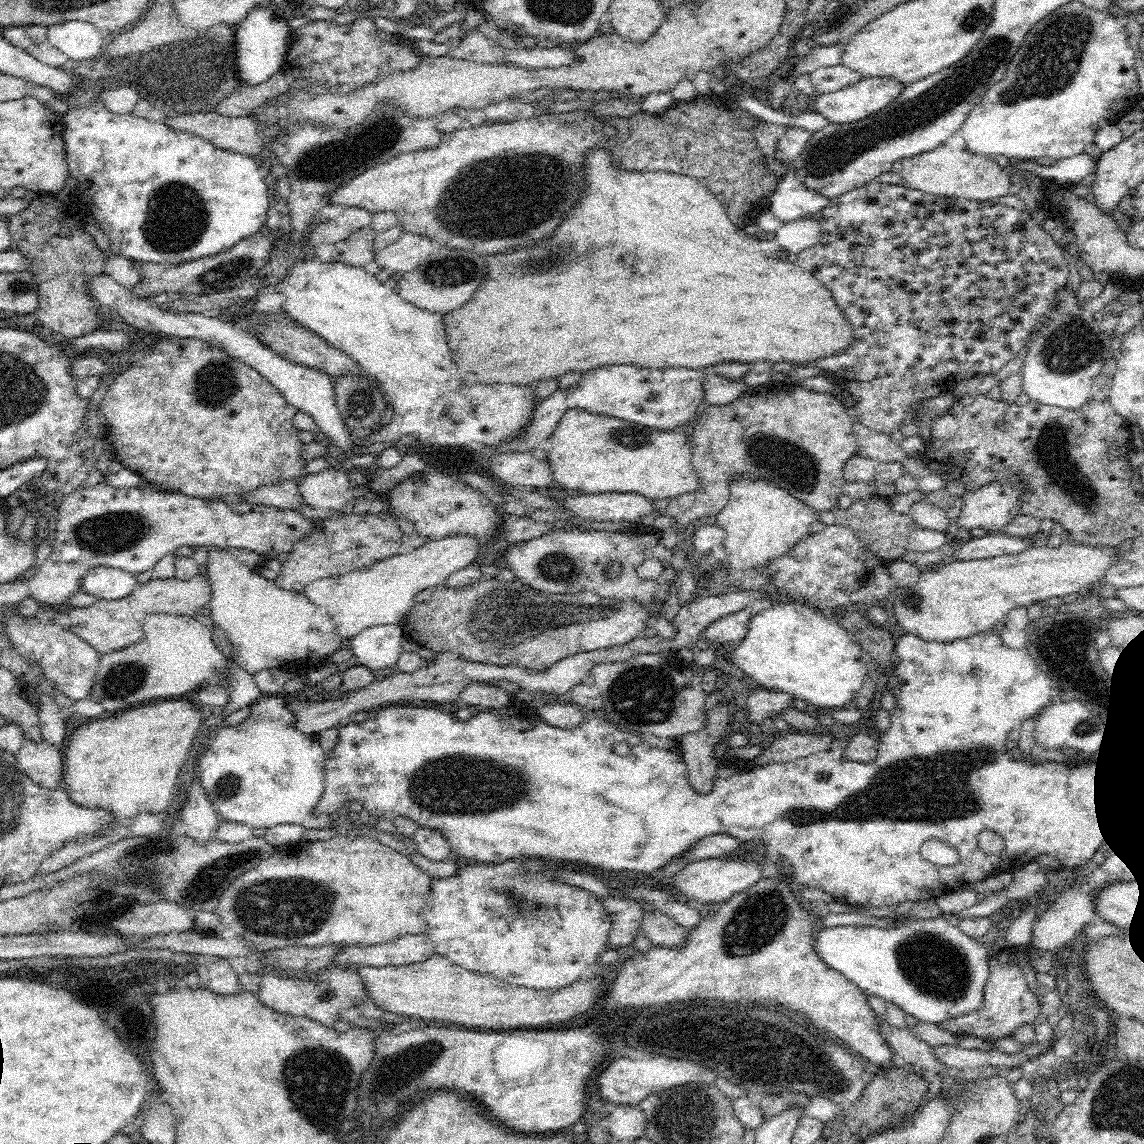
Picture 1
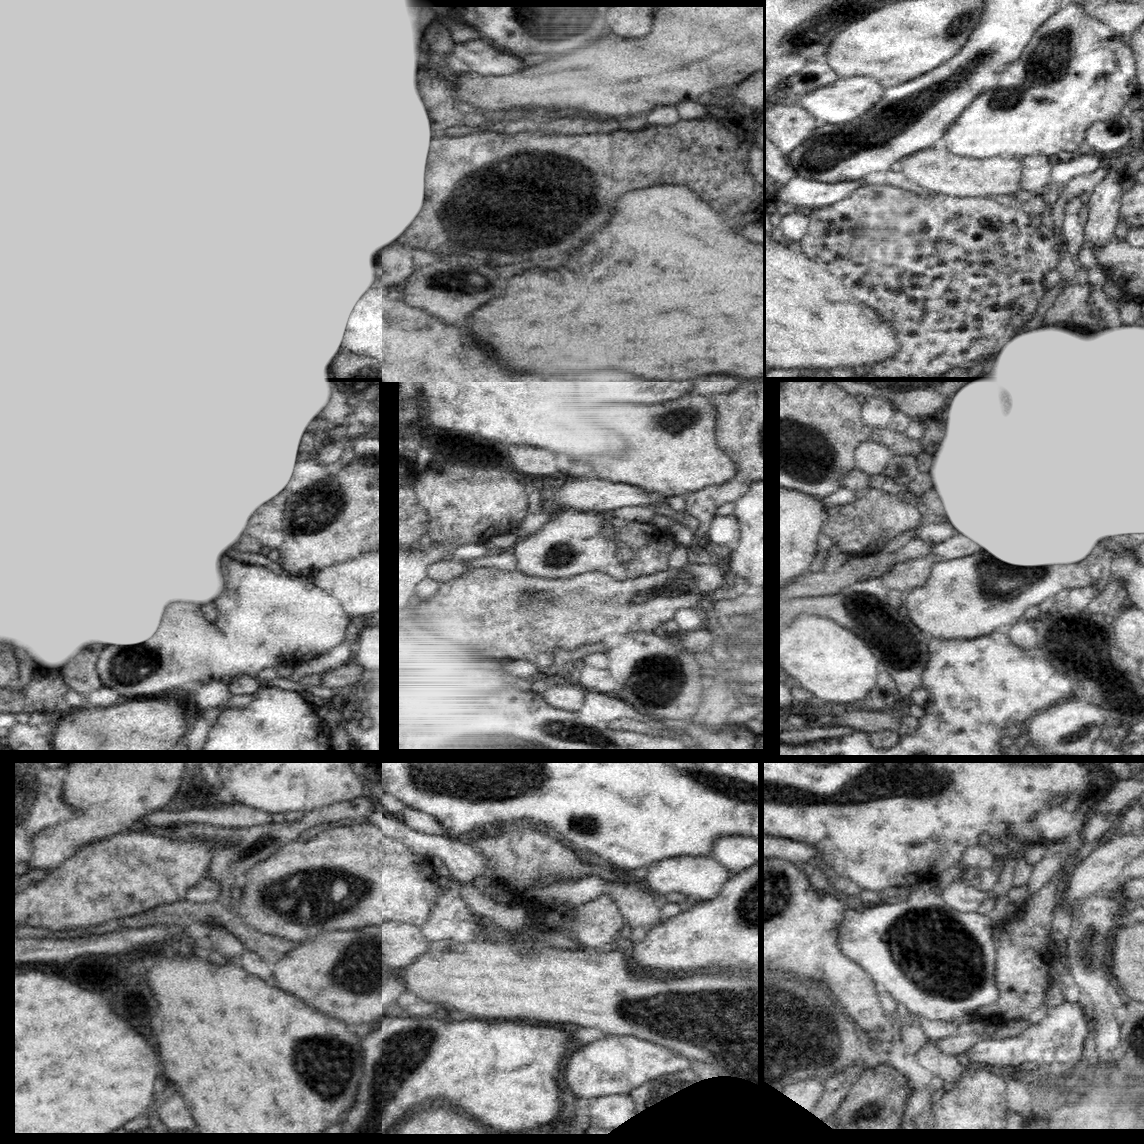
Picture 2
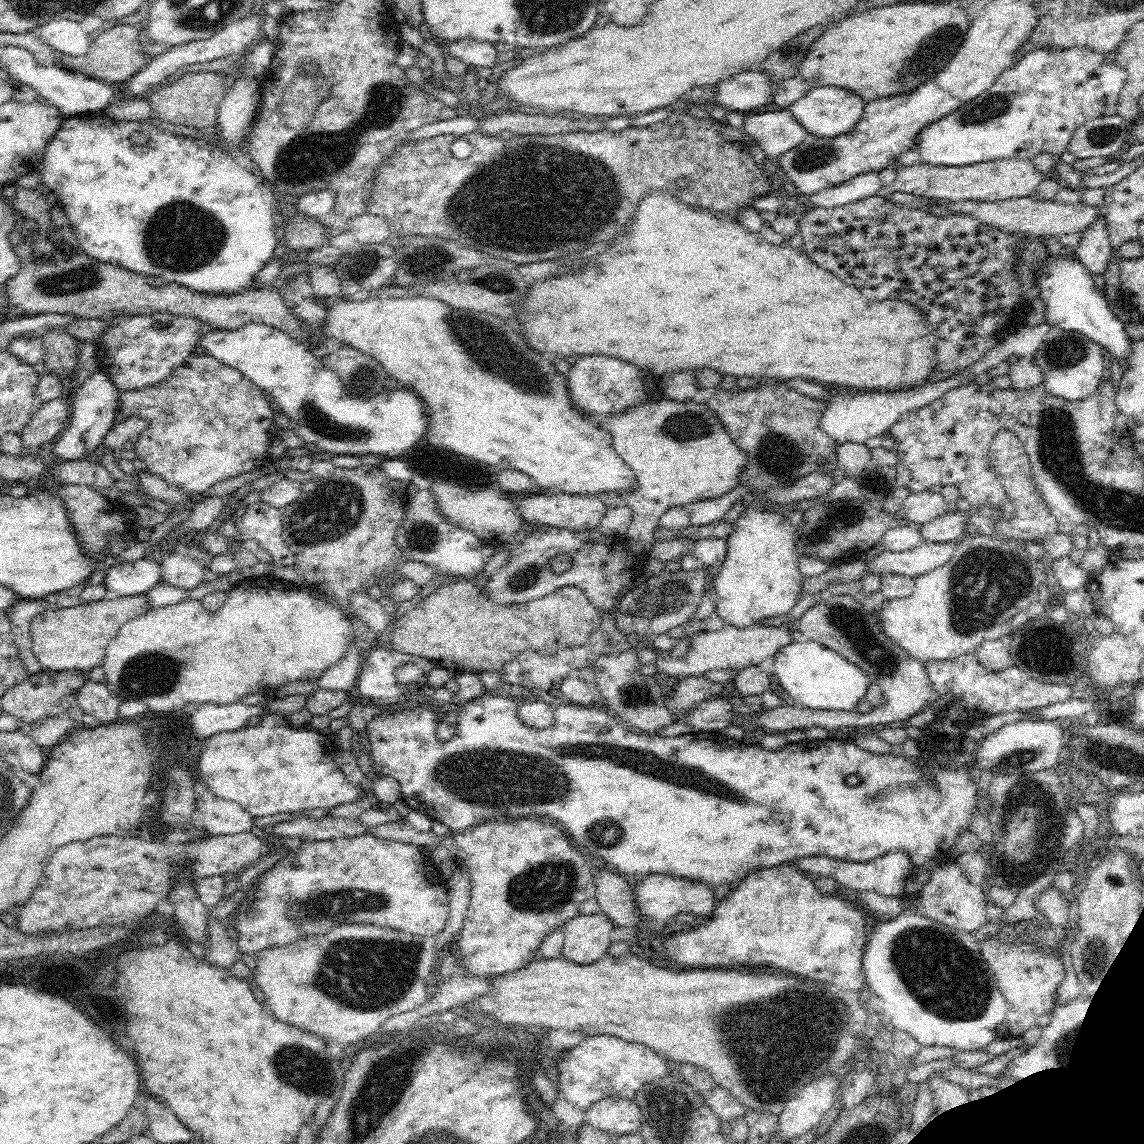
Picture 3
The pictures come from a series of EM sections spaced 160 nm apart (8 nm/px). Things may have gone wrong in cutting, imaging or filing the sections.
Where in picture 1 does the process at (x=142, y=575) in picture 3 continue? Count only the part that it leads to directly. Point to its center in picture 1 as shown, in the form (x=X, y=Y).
(x=104, y=583)

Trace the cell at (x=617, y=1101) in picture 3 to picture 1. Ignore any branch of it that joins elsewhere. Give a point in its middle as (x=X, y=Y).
(x=624, y=1123)

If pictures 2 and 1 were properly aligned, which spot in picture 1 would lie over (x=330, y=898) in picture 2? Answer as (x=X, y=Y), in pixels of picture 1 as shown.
(x=316, y=909)

